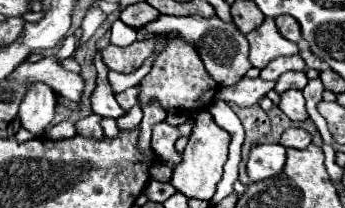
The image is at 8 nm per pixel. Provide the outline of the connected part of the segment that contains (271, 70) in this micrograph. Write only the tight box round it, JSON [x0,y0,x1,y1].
[261,55,305,81]

